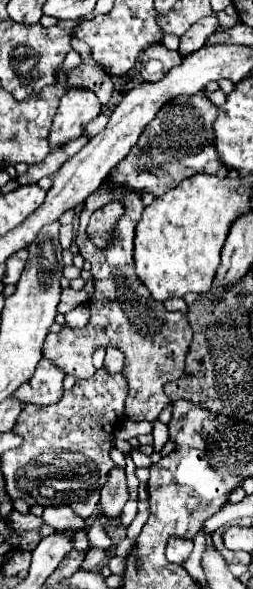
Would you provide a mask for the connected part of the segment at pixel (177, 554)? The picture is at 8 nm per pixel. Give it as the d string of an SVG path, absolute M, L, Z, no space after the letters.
M171 537L171 539L167 539L165 555L167 555L167 559L169 559L171 563L181 565L181 563L189 557L191 551L193 551L193 541L181 539L181 537Z

